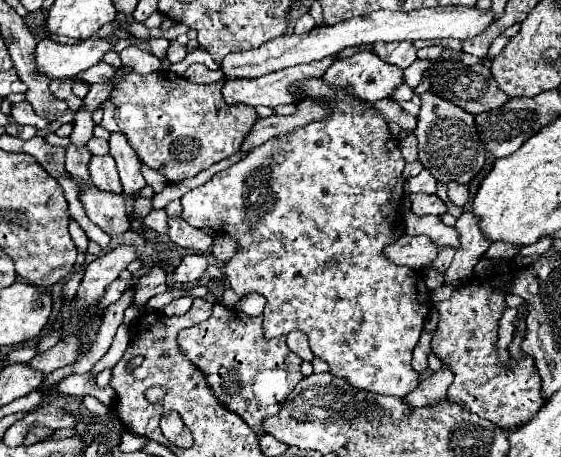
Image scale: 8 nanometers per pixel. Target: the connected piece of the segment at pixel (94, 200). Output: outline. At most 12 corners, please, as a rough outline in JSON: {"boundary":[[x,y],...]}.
{"boundary":[[81,184],[79,200],[91,222],[111,236],[129,230],[123,194]]}

